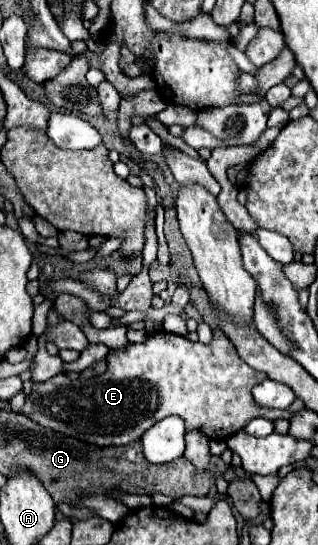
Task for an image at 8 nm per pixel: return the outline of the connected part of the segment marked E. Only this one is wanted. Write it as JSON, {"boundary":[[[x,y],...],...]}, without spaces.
{"boundary":[[[213,328],[213,340],[209,344],[191,342],[185,336],[171,334],[171,332],[151,332],[147,340],[141,344],[127,344],[125,348],[115,348],[107,356],[107,372],[103,376],[95,376],[91,380],[69,380],[65,374],[57,374],[47,382],[33,384],[33,392],[27,396],[23,408],[19,410],[25,416],[31,416],[37,424],[43,424],[55,432],[63,432],[69,436],[85,438],[85,442],[97,446],[121,446],[133,440],[139,440],[143,432],[149,428],[151,422],[159,422],[171,414],[177,414],[185,420],[187,430],[199,428],[205,436],[215,440],[227,440],[235,432],[243,430],[251,420],[265,418],[265,420],[291,420],[295,412],[289,410],[273,410],[263,408],[253,400],[251,390],[261,384],[267,374],[257,372],[247,366],[239,356],[235,346],[229,338],[219,330]]]}

